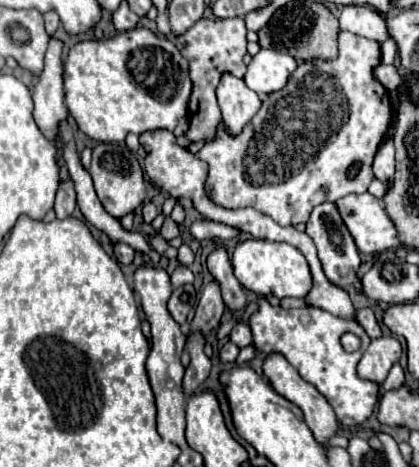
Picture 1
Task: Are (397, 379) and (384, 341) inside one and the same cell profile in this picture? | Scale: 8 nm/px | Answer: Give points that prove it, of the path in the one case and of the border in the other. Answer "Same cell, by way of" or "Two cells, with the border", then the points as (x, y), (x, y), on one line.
Two cells, with the border (382, 384), (385, 381), (385, 378), (387, 378), (390, 369), (396, 363), (398, 363)

